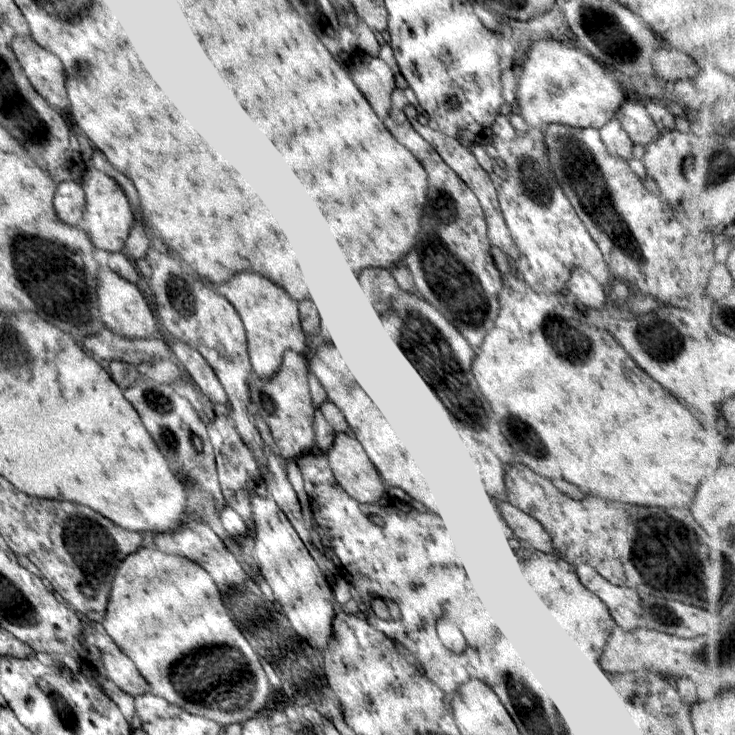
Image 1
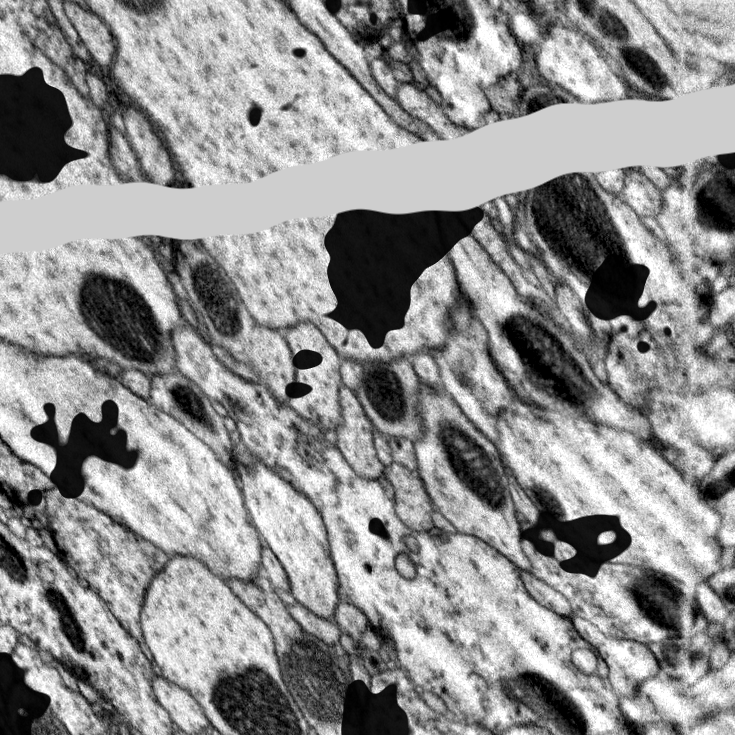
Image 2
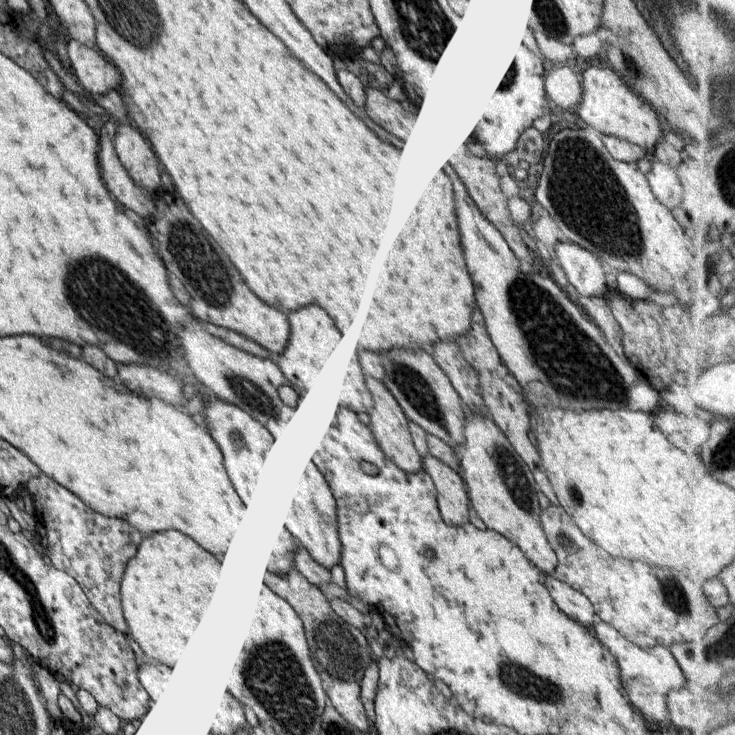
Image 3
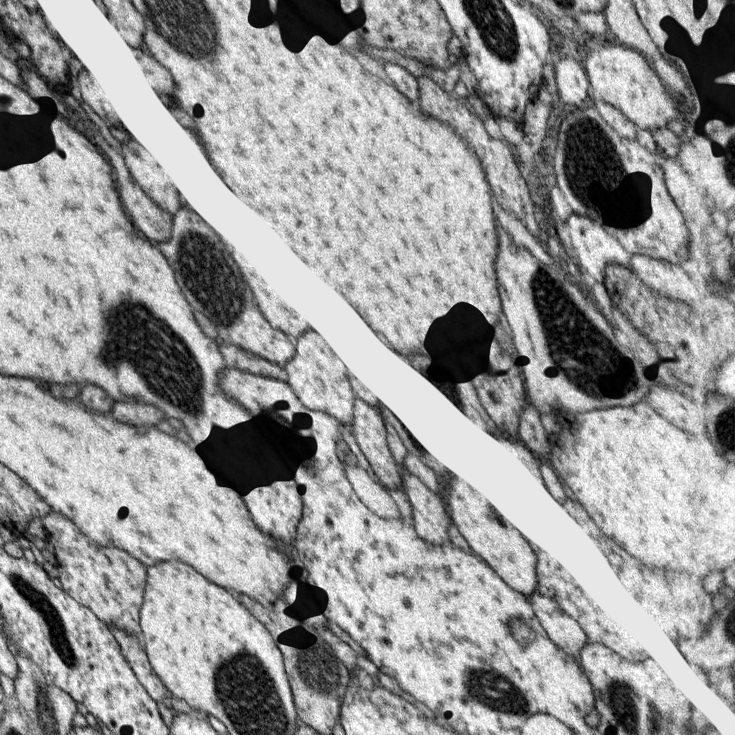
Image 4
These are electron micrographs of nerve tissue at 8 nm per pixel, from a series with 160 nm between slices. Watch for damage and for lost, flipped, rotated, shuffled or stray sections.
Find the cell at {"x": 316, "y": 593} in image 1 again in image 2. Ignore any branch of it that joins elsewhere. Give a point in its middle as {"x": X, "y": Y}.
{"x": 289, "y": 524}

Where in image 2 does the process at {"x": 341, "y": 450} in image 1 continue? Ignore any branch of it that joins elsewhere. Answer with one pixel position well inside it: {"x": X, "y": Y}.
{"x": 415, "y": 507}

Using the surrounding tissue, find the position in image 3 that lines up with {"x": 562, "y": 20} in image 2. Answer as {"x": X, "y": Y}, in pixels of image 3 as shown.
{"x": 588, "y": 63}

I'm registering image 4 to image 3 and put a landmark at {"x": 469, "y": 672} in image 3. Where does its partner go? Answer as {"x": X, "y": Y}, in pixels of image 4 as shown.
{"x": 442, "y": 683}

